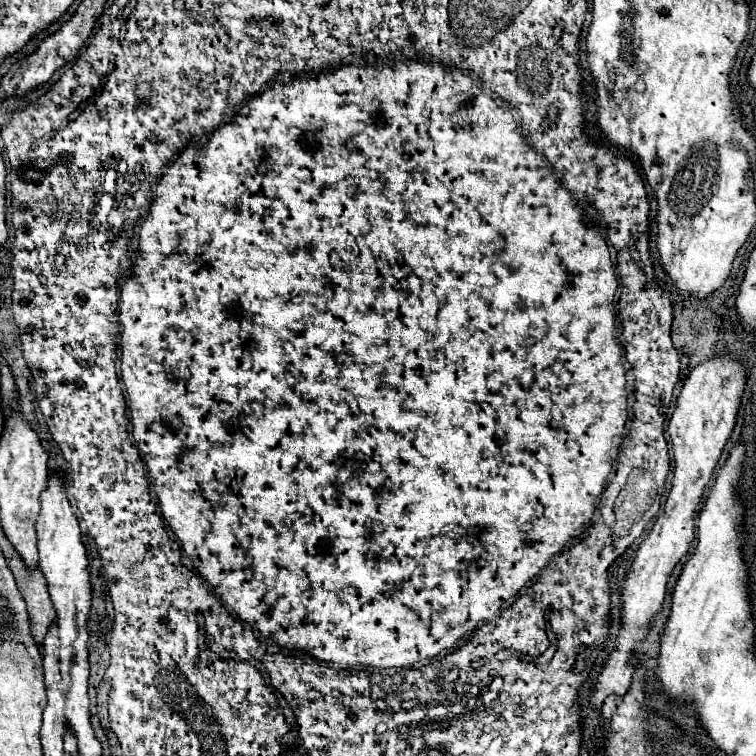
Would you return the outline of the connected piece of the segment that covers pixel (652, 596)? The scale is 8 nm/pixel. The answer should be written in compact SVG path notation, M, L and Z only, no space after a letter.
M728 356L706 360L704 364L696 366L690 372L688 380L684 382L676 410L668 424L668 434L674 448L672 488L666 498L662 514L654 522L646 540L640 544L620 584L622 624L618 630L616 648L610 652L602 672L596 676L596 682L590 690L590 704L594 710L598 710L608 696L612 694L624 696L630 690L632 674L638 660L636 652L640 652L650 632L654 616L662 610L668 576L672 574L680 558L690 550L696 538L694 518L698 514L704 488L712 478L714 466L720 460L722 448L728 442L732 428L736 424L736 412L740 406L740 396L744 392L744 382L746 382L744 366Z

